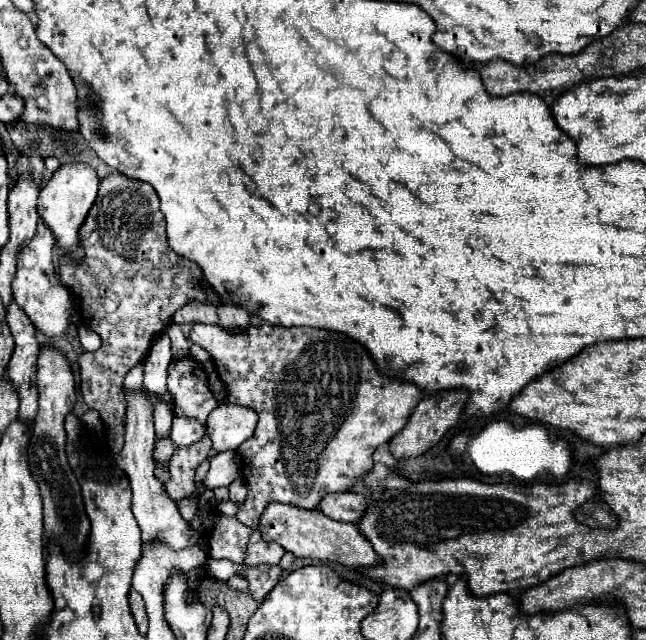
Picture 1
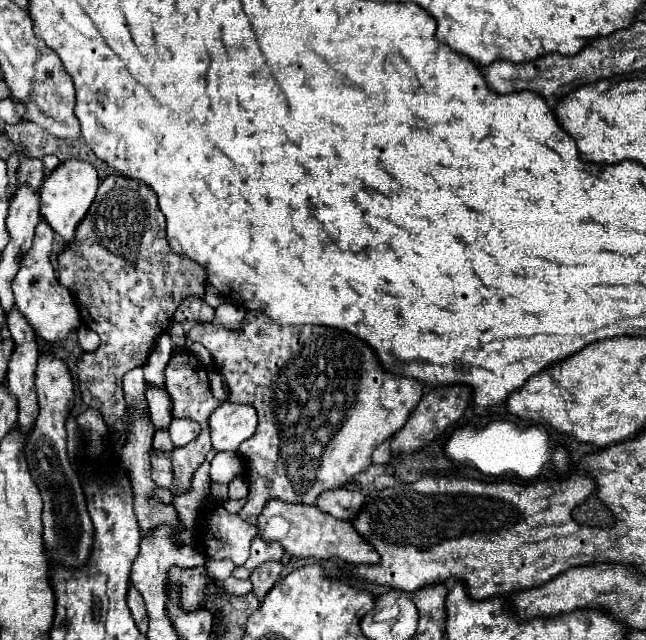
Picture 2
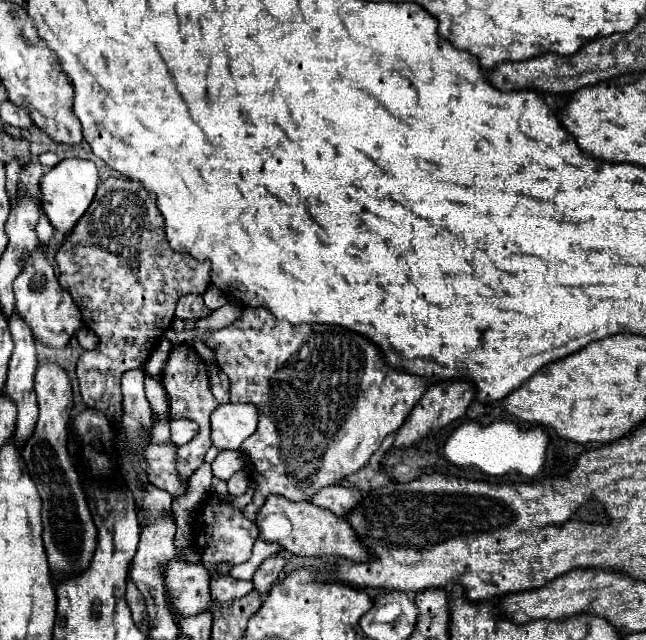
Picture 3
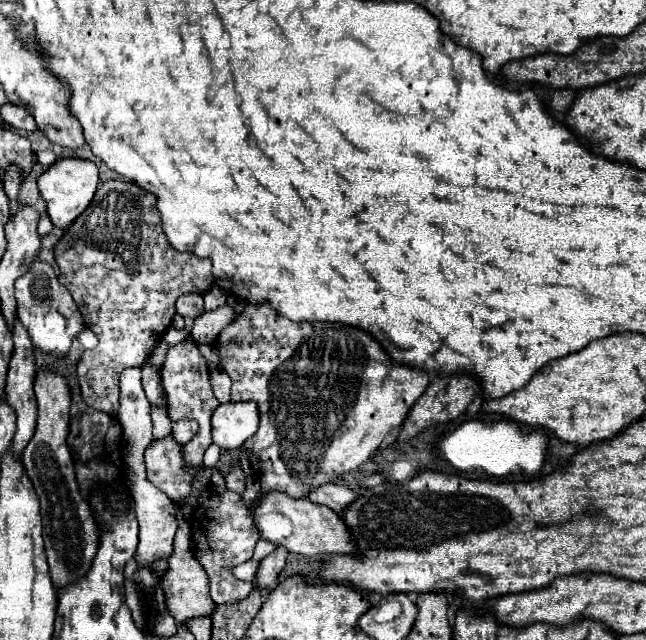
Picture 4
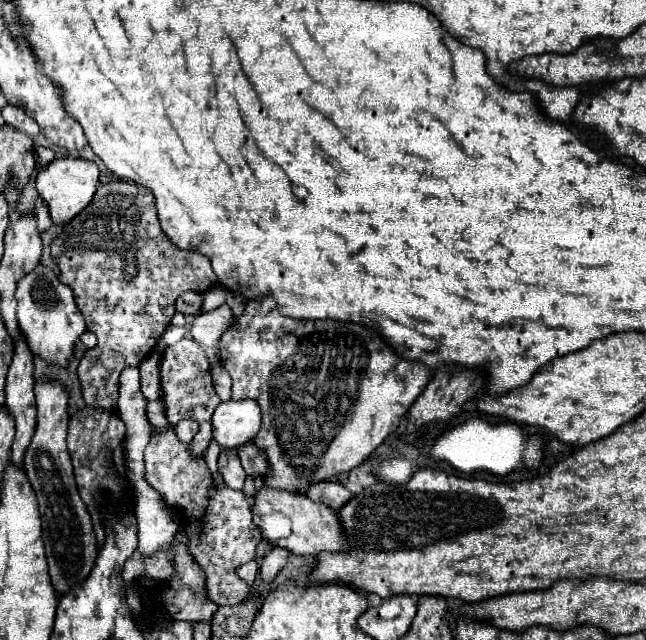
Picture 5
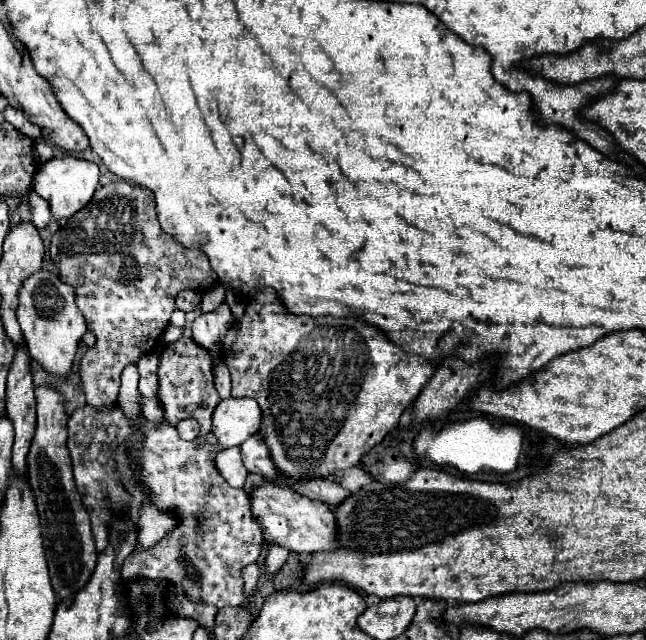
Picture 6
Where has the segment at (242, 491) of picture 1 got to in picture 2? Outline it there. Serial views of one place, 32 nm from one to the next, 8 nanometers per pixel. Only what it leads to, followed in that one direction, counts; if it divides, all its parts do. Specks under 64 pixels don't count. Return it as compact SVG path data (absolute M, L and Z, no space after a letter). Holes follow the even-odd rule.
M242 474L236 476L236 478L228 484L228 488L230 488L230 498L244 498L244 496L248 494L248 482L244 480Z

